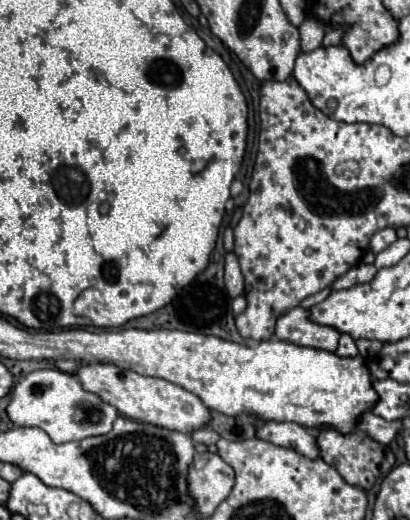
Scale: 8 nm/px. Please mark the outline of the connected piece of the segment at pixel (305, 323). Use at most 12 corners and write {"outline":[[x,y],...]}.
{"outline":[[305,309],[277,319],[275,335],[303,347],[335,351],[339,333],[309,321]]}

